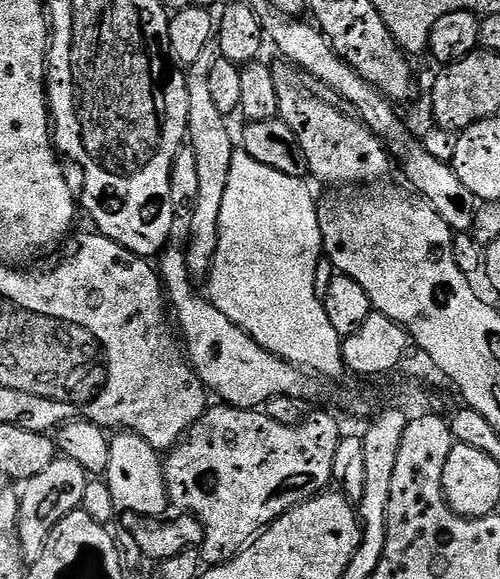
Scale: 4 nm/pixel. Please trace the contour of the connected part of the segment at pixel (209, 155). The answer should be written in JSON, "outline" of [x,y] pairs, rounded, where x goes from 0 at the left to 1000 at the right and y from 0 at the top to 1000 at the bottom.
{"outline":[[[428,78],[412,79],[402,97],[372,116],[374,150],[378,152],[378,207],[374,209],[372,244],[386,256],[386,269],[394,275],[396,330],[390,364],[378,373],[382,383],[382,420],[370,425],[374,461],[384,482],[406,484],[420,475],[422,458],[434,435],[438,413],[438,375],[442,373],[442,345],[450,345],[450,323],[458,320],[458,283],[466,283],[466,269],[474,245],[462,240],[462,225],[454,219],[456,206],[434,187],[418,154],[418,124],[426,124],[426,111],[434,98]]]}

